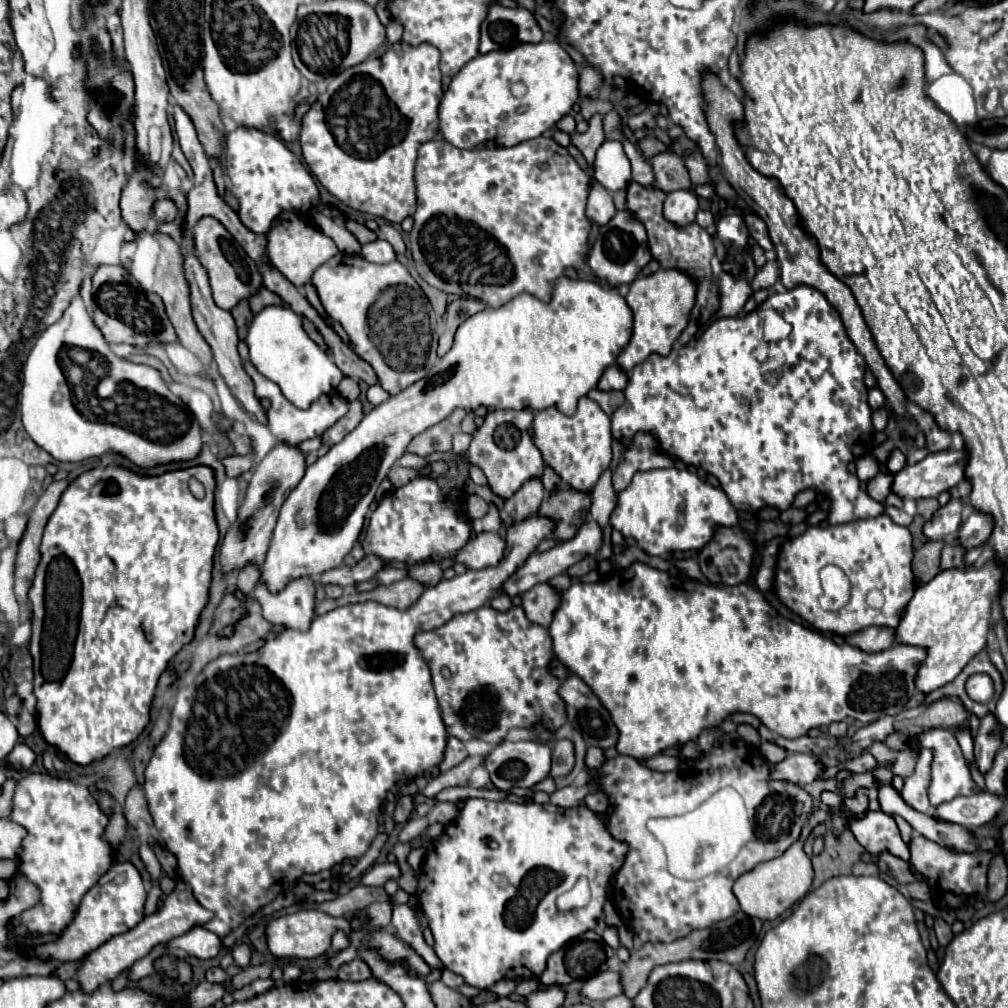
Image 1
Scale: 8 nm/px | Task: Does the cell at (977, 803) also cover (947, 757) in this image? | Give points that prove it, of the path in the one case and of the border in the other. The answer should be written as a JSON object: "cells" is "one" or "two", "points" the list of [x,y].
{"cells":"two","points":[[932,808],[961,795],[971,796],[978,790]]}

